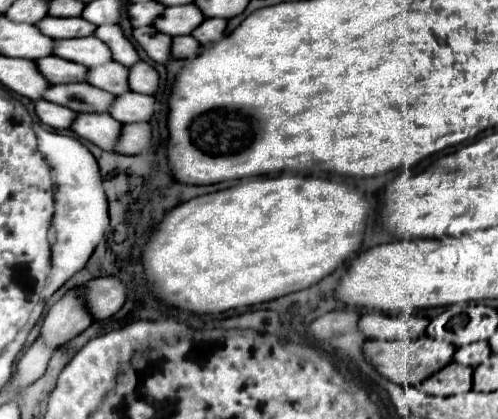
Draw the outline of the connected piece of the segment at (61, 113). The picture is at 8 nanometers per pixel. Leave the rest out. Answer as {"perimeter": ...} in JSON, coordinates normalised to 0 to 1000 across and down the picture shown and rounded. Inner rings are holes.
{"perimeter":[[[72,241],[72,270],[80,289],[104,308],[141,308],[145,289],[153,284],[149,265],[137,265],[137,255],[100,246],[100,241]]]}

